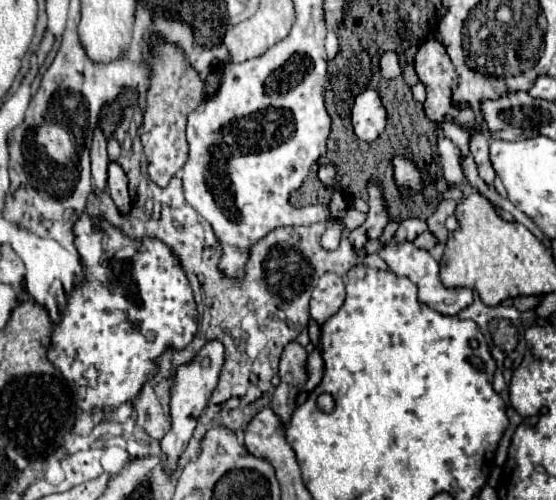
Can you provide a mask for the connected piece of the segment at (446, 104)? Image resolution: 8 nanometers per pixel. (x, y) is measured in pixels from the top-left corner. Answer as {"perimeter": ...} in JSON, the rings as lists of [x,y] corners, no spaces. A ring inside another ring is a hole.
{"perimeter":[[[436,39],[426,41],[418,49],[416,59],[414,59],[414,67],[416,67],[416,73],[418,73],[420,81],[426,87],[428,97],[426,97],[426,103],[424,103],[424,111],[428,115],[428,119],[432,119],[432,121],[448,121],[448,119],[458,121],[466,129],[476,125],[476,117],[474,117],[474,113],[470,109],[466,109],[466,107],[458,109],[458,107],[452,105],[452,91],[458,85],[458,75],[456,75],[452,63],[450,63],[450,57],[448,57],[448,53],[446,53],[446,49],[444,49],[444,45],[440,41],[436,41]]]}

